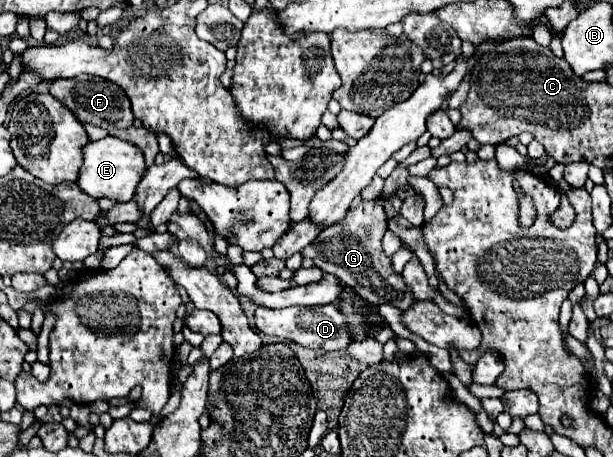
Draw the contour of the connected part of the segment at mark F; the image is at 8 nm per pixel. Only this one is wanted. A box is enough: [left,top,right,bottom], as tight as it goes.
[50,75,134,129]

